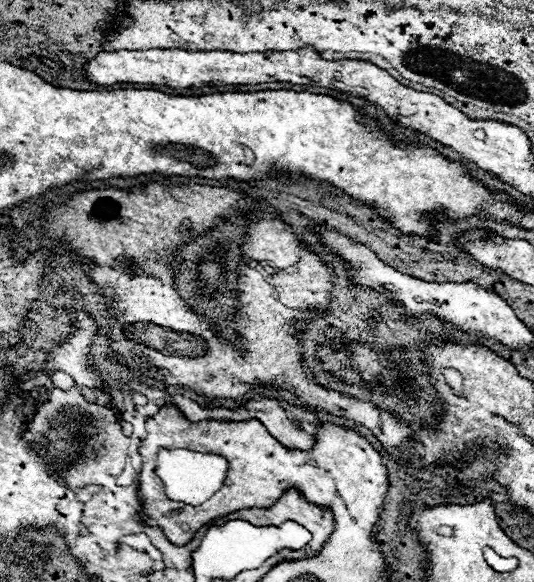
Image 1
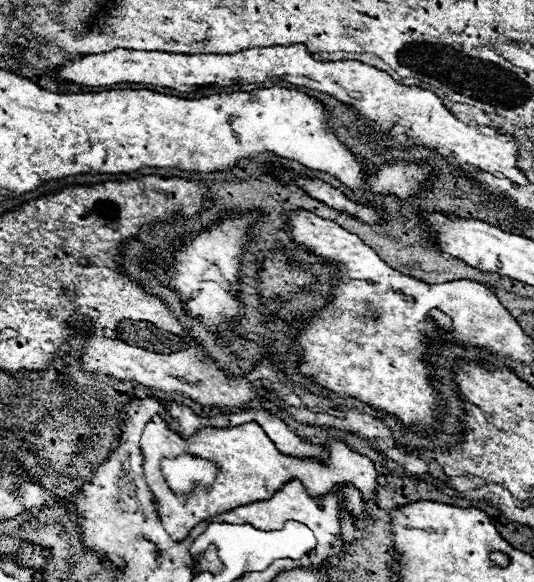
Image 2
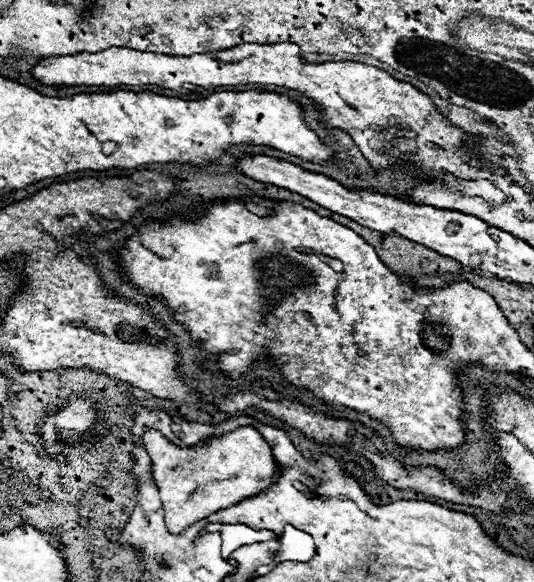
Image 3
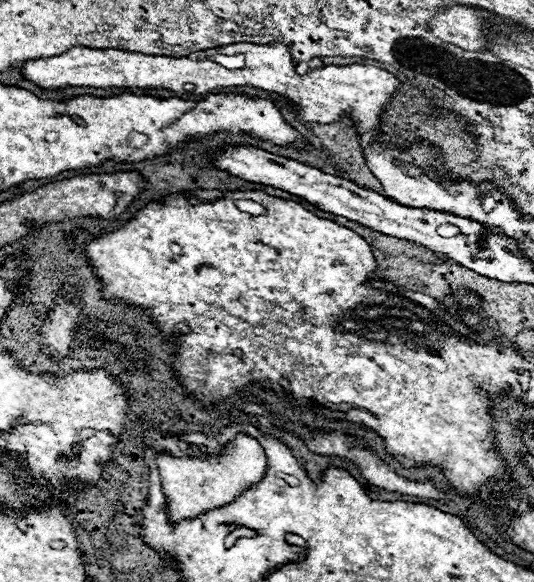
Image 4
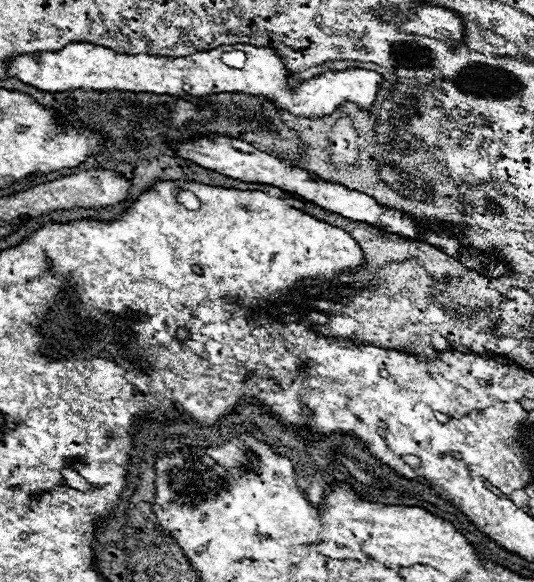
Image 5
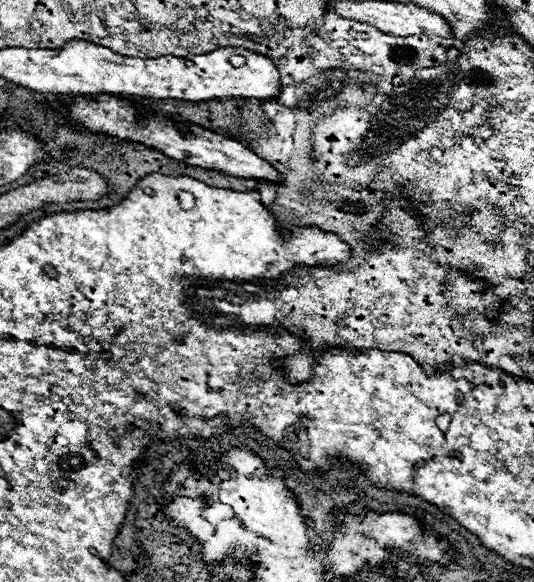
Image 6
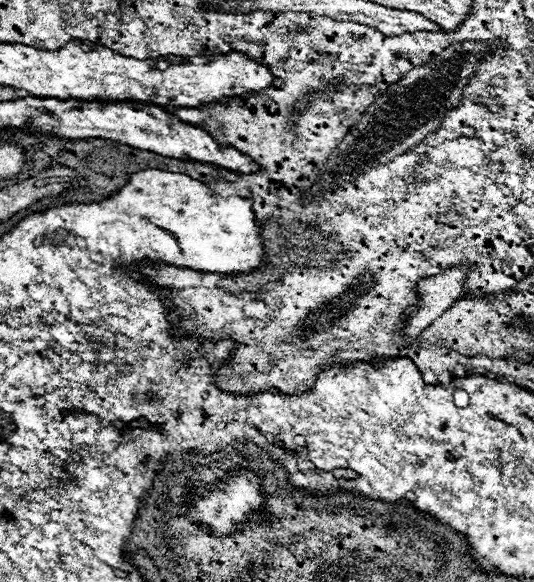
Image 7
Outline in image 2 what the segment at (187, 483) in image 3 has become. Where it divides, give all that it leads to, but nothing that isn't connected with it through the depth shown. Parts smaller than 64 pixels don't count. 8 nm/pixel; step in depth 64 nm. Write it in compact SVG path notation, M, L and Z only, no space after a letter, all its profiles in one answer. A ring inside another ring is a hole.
M156 414L148 424L140 440L142 454L144 454L144 478L146 484L156 500L158 516L162 524L200 524L220 512L228 512L238 508L240 504L252 504L256 500L270 500L284 482L298 478L310 496L328 496L336 490L338 484L352 484L360 490L364 510L370 508L370 502L376 498L378 486L378 470L372 458L352 450L342 440L328 440L324 450L328 452L328 460L322 462L318 458L294 458L278 452L274 442L266 436L266 432L256 422L246 422L232 428L200 428L190 438L178 436L170 430L168 422ZM180 452L196 454L208 460L216 460L220 470L216 476L216 484L210 492L200 490L196 496L176 496L168 488L166 480L160 474L160 458L162 456L178 456Z

